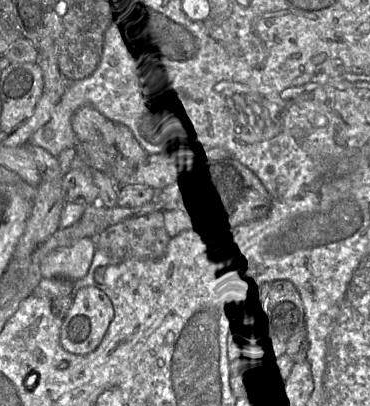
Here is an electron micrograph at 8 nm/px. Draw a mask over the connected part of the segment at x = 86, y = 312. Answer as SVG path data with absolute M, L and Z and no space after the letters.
M95 286L80 288L73 298L72 307L63 318L60 343L70 353L85 355L93 352L102 342L114 318L114 307L108 295Z

